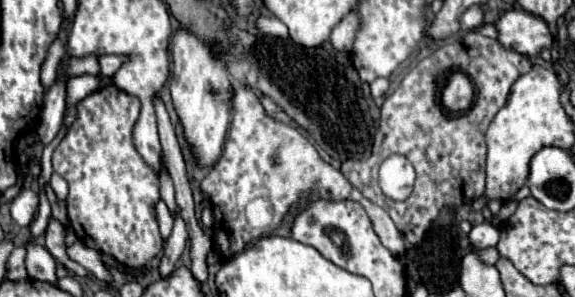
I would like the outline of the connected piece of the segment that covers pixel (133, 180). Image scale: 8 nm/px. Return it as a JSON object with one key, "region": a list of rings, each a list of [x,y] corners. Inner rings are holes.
{"region":[[[115,85],[97,89],[77,105],[75,125],[67,131],[67,137],[59,143],[53,153],[53,171],[59,173],[69,183],[67,195],[67,215],[77,239],[105,255],[113,255],[119,263],[131,267],[143,267],[151,263],[163,249],[163,239],[159,235],[155,203],[159,201],[159,177],[149,169],[131,141],[131,127],[139,117],[139,99],[123,93]]]}

